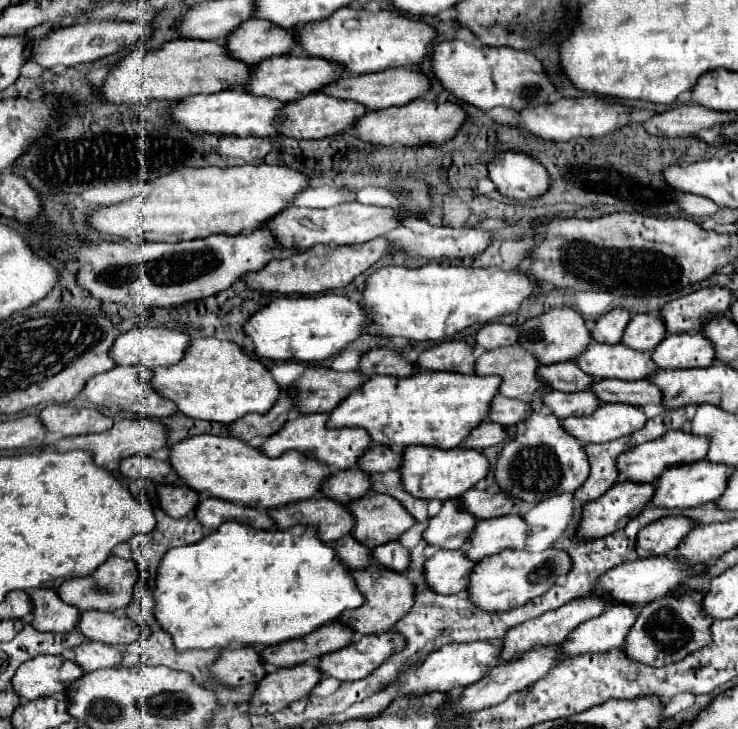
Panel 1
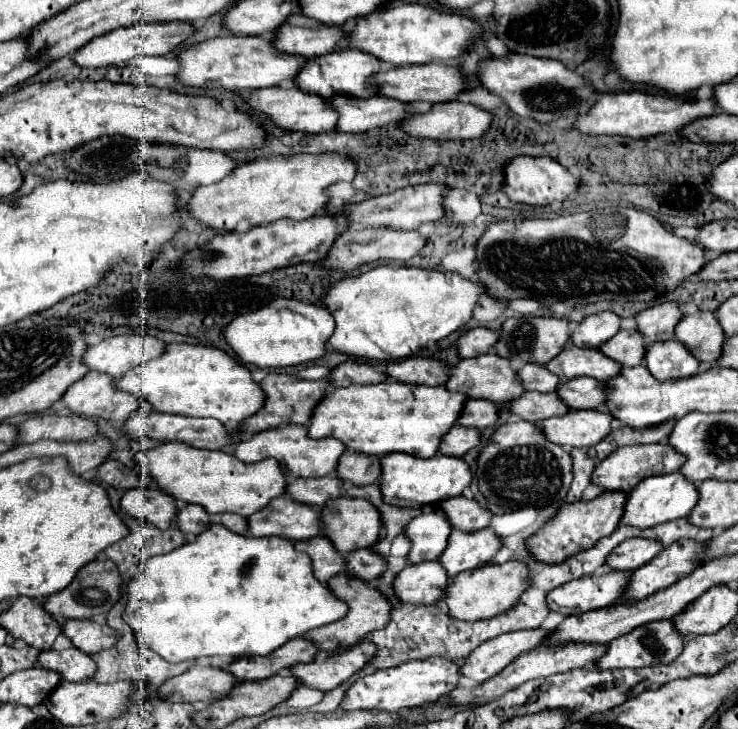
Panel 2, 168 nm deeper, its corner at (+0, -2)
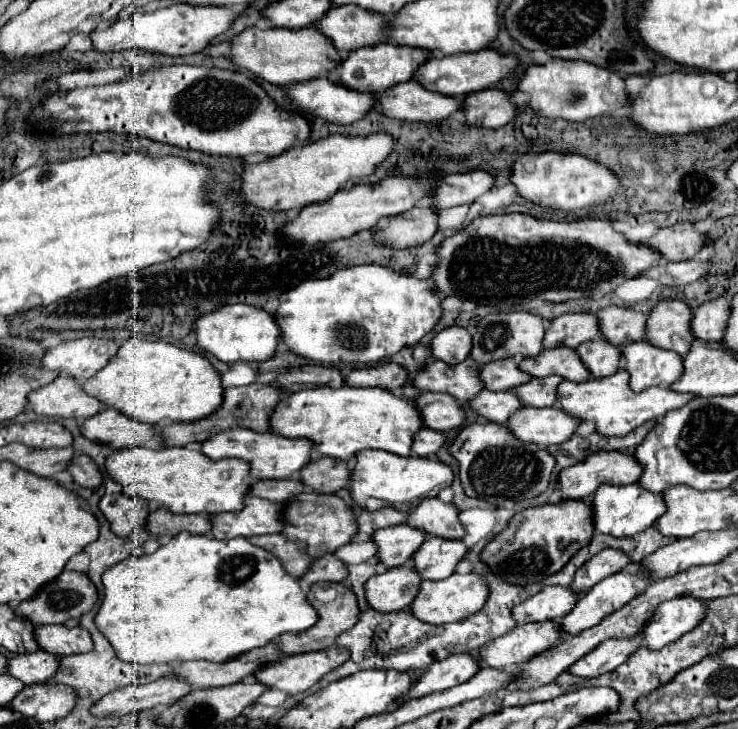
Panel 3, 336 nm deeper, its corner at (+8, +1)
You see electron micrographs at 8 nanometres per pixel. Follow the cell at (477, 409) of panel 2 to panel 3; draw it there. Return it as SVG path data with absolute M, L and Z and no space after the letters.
M425 392L419 394L413 402L419 408L417 412L421 412L425 428L447 432L453 428L461 428L465 422L465 410L447 394Z

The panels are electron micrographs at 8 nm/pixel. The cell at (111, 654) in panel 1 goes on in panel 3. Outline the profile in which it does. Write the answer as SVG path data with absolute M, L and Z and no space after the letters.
M37 650L33 654L13 654L7 662L7 674L23 684L41 684L55 676L59 658L49 652Z

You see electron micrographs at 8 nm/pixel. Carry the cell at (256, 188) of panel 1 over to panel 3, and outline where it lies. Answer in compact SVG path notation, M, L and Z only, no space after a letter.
M385 132L367 136L331 134L301 148L285 150L283 154L269 158L261 164L247 164L243 174L243 194L251 204L267 210L291 210L305 208L319 202L317 198L335 196L335 192L351 178L367 178L375 174L377 166L393 152L393 138Z

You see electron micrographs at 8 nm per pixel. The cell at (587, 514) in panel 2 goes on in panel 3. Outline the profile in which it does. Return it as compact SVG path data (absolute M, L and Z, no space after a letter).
M565 500L559 504L525 508L517 512L509 520L507 528L485 544L479 558L491 568L493 574L509 584L539 584L547 576L557 574L575 552L591 542L591 536L593 520L589 514L589 506L579 500Z

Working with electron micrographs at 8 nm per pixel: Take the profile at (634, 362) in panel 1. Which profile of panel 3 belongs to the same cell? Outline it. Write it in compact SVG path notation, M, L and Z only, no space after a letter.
M551 348L551 350L541 350L533 358L523 358L519 362L519 368L527 372L533 378L545 378L545 376L561 376L571 382L585 382L591 378L589 370L583 366L579 360L577 352L571 348Z

